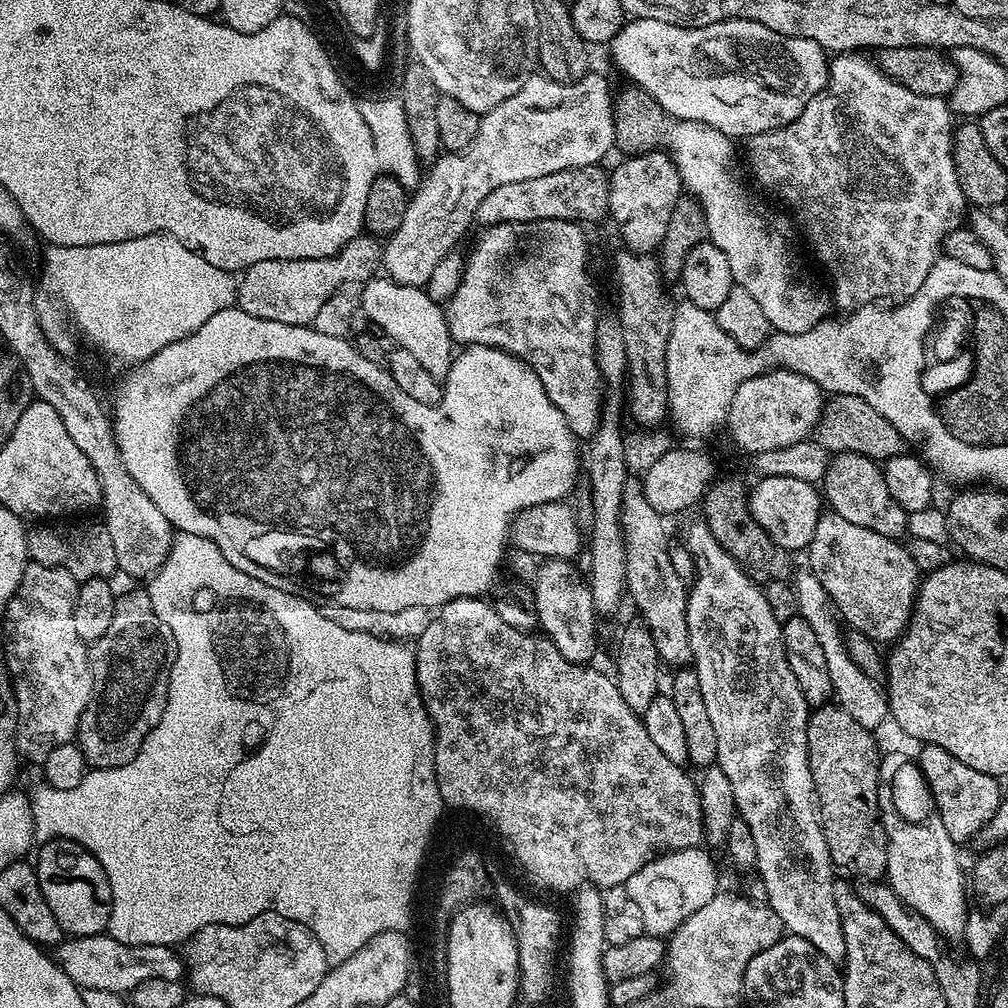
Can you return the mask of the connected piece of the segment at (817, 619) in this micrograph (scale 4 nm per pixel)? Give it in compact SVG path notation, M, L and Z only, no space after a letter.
M803 570L796 576L796 581L791 581L791 588L797 596L798 612L806 622L810 622L814 635L818 637L818 643L822 645L822 654L826 657L826 666L830 669L830 682L834 693L835 703L839 704L854 722L862 722L869 729L876 730L883 720L889 719L888 697L885 689L876 684L862 670L858 670L858 665L854 658L850 658L848 647L844 641L846 632L842 627L841 617L838 609L832 603L831 598L826 594L822 582L810 570Z

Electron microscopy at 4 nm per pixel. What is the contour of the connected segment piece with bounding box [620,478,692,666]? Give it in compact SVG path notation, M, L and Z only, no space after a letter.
M629 478L624 483L622 494L622 510L620 511L620 525L624 535L624 549L626 550L626 585L627 595L632 596L636 603L639 619L654 634L654 646L658 646L658 654L665 665L688 666L692 664L692 651L690 650L690 630L688 629L688 588L682 578L674 570L674 562L670 562L670 539L668 540L668 528L664 525L665 517L660 514L646 500L641 481Z

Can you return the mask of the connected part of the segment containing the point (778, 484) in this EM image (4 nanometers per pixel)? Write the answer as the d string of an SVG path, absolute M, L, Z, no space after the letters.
M762 477L751 485L748 493L748 509L754 514L754 522L770 534L777 549L796 552L807 549L814 538L814 530L822 515L822 492L816 484L790 477Z

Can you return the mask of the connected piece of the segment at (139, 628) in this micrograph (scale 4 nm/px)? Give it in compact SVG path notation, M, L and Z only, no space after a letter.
M147 591L128 592L117 595L114 606L114 622L102 638L91 641L90 663L92 666L92 700L80 719L78 743L84 759L92 768L121 768L130 763L138 754L146 734L158 726L158 718L166 710L168 679L172 669L172 657L176 644L168 627L154 614Z

